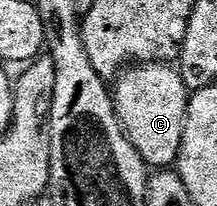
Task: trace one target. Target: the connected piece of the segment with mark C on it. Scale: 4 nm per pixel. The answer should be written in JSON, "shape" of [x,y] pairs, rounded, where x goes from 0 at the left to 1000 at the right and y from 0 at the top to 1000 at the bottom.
{"shape":[[[650,301],[581,325],[535,374],[516,456],[521,510],[576,621],[576,655],[673,801],[705,825],[760,825],[811,801],[880,461],[829,345],[760,301]]]}

